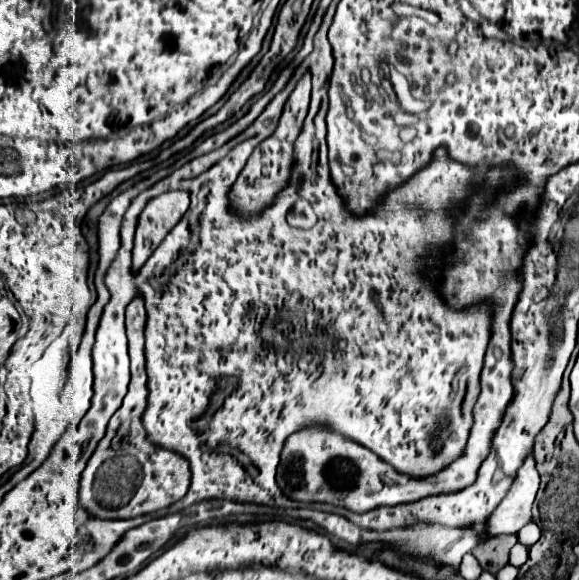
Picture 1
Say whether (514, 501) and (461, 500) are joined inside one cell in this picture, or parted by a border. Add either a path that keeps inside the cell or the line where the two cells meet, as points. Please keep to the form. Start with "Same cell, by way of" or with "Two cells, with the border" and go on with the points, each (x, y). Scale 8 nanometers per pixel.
Two cells, with the border (485, 535), (488, 517), (492, 514), (492, 511), (495, 511), (500, 501), (504, 500), (508, 489), (513, 485), (517, 472)

